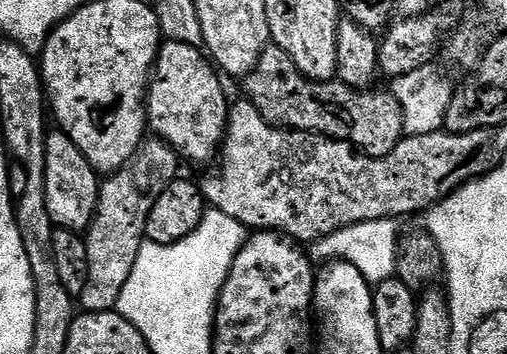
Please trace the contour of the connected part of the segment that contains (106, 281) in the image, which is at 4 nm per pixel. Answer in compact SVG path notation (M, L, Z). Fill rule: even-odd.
M153 140L139 149L137 147L125 166L103 179L96 213L92 215L92 225L86 231L88 275L86 288L82 288L78 295L81 311L89 314L115 311L118 296L122 296L122 288L134 269L134 260L138 260L138 252L145 244L154 204L164 189L177 181L176 169L179 166L182 162L176 151L167 142Z

